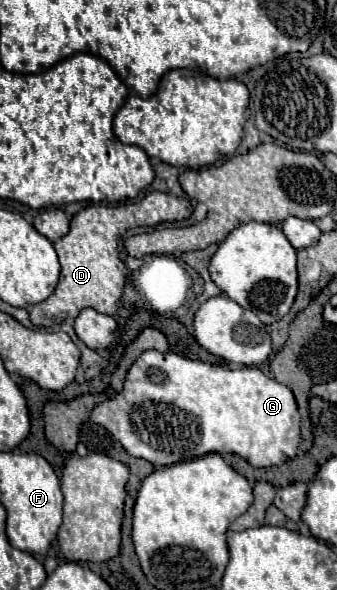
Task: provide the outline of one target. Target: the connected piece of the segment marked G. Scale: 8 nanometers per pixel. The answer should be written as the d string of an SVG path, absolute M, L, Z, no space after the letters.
M147 350L135 360L127 372L123 390L115 398L95 406L91 420L107 428L131 456L149 460L155 466L171 466L211 452L239 454L251 466L281 466L297 456L301 442L301 416L289 386L253 366L215 366L179 356L175 352L163 354L157 350Z

